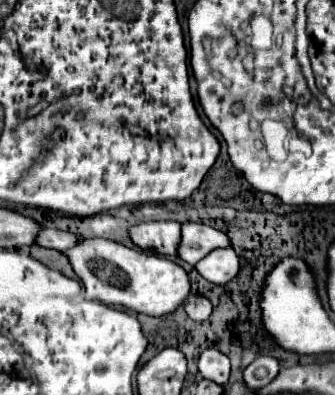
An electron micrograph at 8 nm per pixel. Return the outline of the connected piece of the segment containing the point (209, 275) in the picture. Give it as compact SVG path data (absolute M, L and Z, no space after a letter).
M216 248L196 264L196 270L208 282L222 286L238 274L240 262L232 248Z

